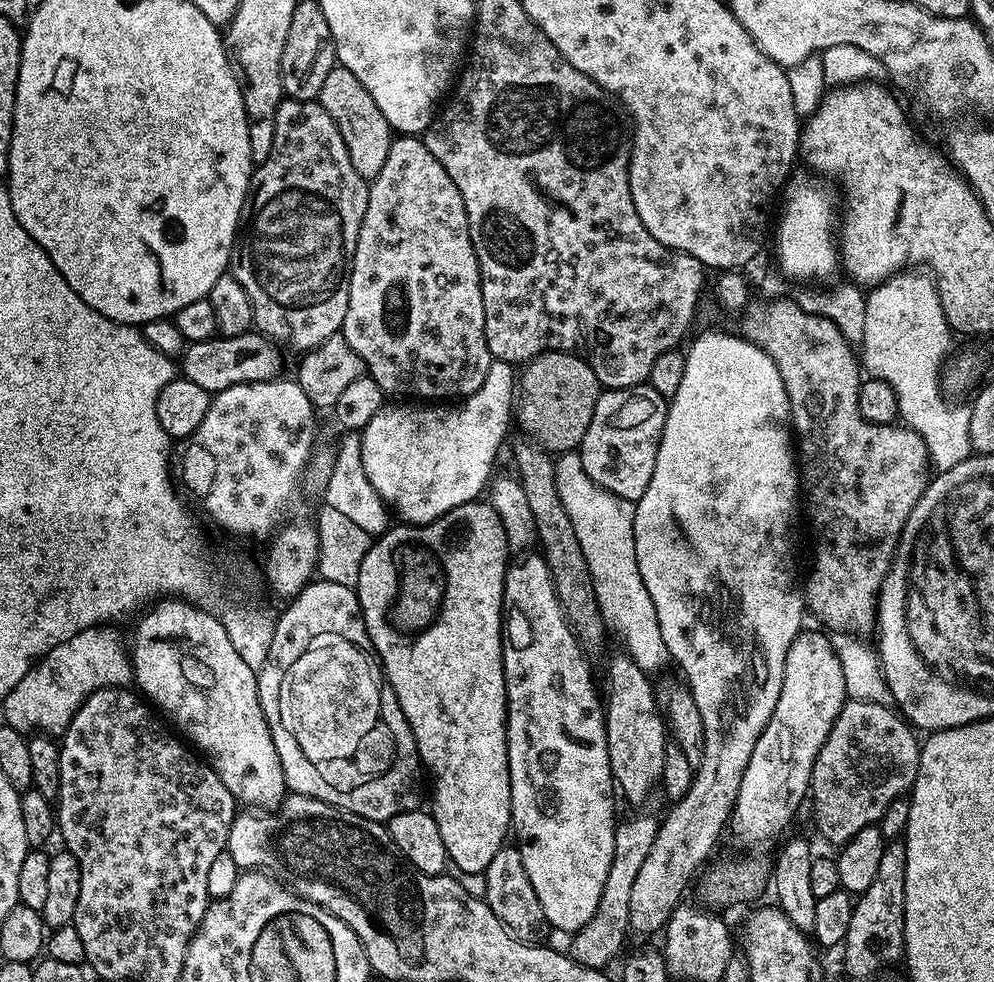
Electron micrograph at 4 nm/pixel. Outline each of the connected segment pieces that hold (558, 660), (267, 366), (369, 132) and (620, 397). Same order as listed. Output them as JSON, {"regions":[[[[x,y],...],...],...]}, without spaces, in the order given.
{"regions":[[[[543,555],[524,556],[521,560],[513,559],[508,566],[508,573],[504,575],[504,610],[506,619],[502,624],[502,632],[504,635],[504,681],[506,682],[506,694],[508,695],[508,769],[510,770],[510,806],[512,807],[512,823],[510,825],[514,836],[517,836],[520,841],[519,850],[522,854],[522,866],[526,866],[526,874],[530,878],[530,886],[534,886],[534,894],[538,894],[538,902],[542,902],[542,914],[546,914],[549,925],[553,929],[561,928],[567,934],[575,934],[579,932],[582,926],[586,926],[586,922],[590,922],[590,918],[594,918],[594,910],[598,910],[598,898],[602,898],[602,886],[606,886],[606,874],[610,870],[610,862],[614,858],[614,838],[616,837],[616,826],[618,823],[618,815],[616,816],[616,800],[612,797],[612,788],[614,789],[614,781],[612,779],[612,766],[610,762],[610,754],[608,753],[608,730],[605,724],[606,721],[606,704],[596,693],[596,680],[592,677],[592,668],[588,665],[588,660],[584,657],[585,649],[582,647],[582,641],[576,634],[576,629],[571,621],[568,620],[567,613],[564,612],[563,605],[560,604],[560,598],[556,593],[556,586],[552,581],[552,575],[548,569],[548,563],[544,560]]],[[[249,330],[241,336],[225,336],[203,340],[197,344],[189,343],[178,360],[178,368],[183,379],[198,382],[202,390],[215,394],[235,384],[246,384],[250,381],[269,380],[277,375],[280,368],[278,351],[267,337],[255,330]]],[[[337,66],[326,74],[326,82],[322,82],[322,90],[318,97],[320,103],[334,118],[342,138],[346,142],[346,150],[350,154],[350,162],[354,162],[354,170],[365,178],[374,178],[386,166],[386,154],[390,154],[390,146],[394,139],[394,129],[386,122],[382,110],[378,110],[378,102],[370,98],[370,90],[354,78],[350,69]]],[[[647,383],[636,388],[610,388],[601,391],[590,430],[578,449],[586,474],[599,488],[618,499],[637,501],[646,494],[654,466],[658,462],[658,446],[668,417],[669,401]]]]}

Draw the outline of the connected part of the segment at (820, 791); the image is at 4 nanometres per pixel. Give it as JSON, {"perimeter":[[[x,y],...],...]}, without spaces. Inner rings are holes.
{"perimeter":[[[845,699],[840,713],[834,722],[830,734],[826,738],[826,742],[818,750],[818,758],[814,762],[814,770],[812,771],[812,782],[810,785],[810,804],[812,800],[812,808],[816,811],[816,828],[835,846],[843,846],[848,843],[850,838],[854,838],[854,834],[858,834],[858,830],[870,828],[879,825],[880,819],[888,812],[888,807],[895,802],[899,796],[907,797],[912,791],[912,784],[916,781],[918,774],[918,762],[920,761],[920,745],[921,741],[916,740],[917,733],[911,724],[904,719],[899,711],[893,710],[889,705],[875,704],[872,701]]]}

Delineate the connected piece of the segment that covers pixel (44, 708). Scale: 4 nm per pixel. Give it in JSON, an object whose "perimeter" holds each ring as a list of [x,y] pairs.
{"perimeter":[[[97,626],[90,630],[82,630],[82,634],[74,634],[74,638],[54,646],[48,651],[47,656],[39,657],[26,674],[26,678],[22,678],[22,682],[18,682],[18,686],[14,686],[14,690],[10,690],[8,697],[2,701],[3,723],[23,733],[27,733],[28,728],[41,728],[44,731],[41,733],[44,734],[52,734],[48,732],[63,734],[77,709],[80,708],[80,704],[90,693],[96,692],[99,688],[131,685],[134,680],[132,665],[126,659],[125,649],[124,652],[120,649],[120,642],[110,629],[111,627],[108,626]]]}

